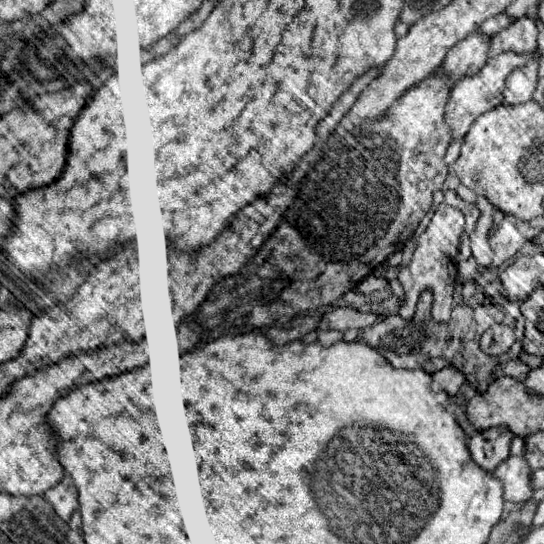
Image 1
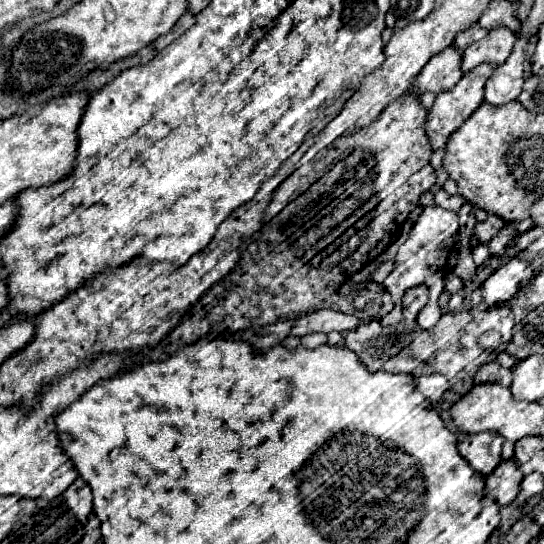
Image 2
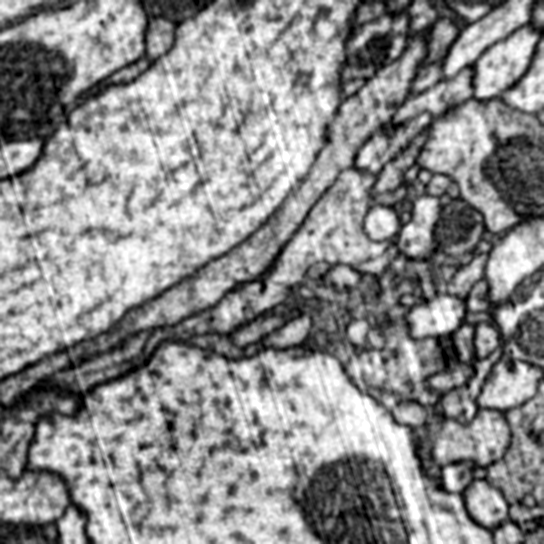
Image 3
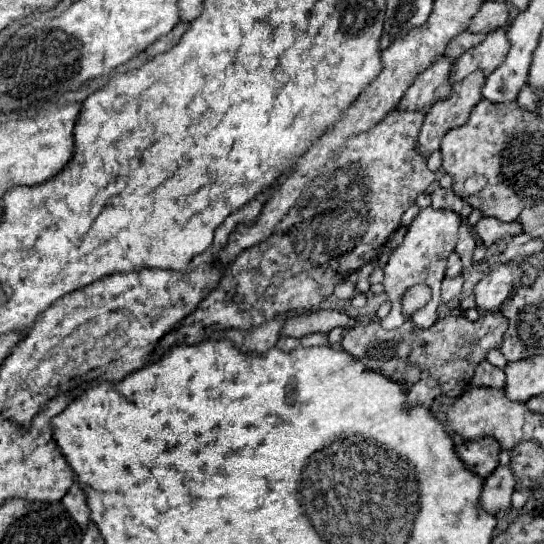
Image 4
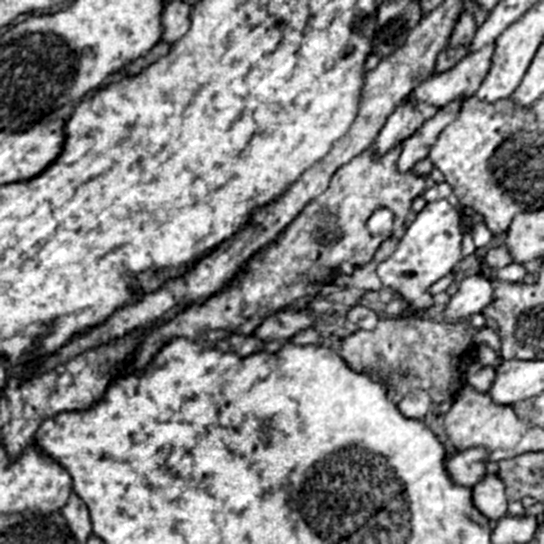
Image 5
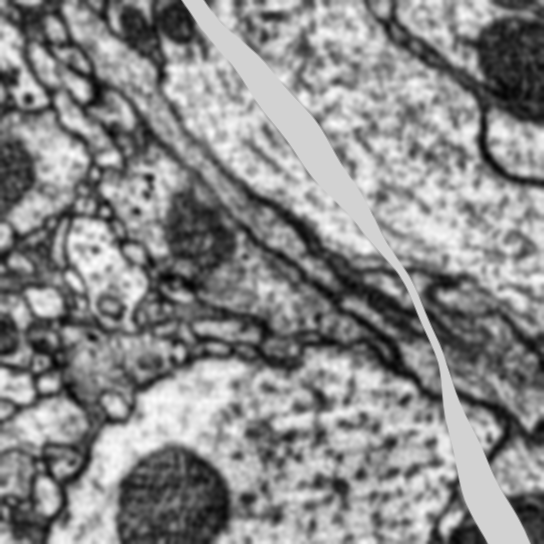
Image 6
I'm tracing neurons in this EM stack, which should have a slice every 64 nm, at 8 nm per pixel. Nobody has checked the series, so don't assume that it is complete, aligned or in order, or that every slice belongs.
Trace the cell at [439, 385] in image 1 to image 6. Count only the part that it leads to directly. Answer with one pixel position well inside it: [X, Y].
[112, 403]

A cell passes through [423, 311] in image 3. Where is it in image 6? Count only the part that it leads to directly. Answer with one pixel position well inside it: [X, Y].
[44, 302]

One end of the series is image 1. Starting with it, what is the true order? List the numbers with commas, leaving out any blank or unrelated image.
1, 2, 4, 6, 5, 3

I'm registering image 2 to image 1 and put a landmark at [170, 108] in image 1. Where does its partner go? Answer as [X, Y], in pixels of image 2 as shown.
[158, 110]

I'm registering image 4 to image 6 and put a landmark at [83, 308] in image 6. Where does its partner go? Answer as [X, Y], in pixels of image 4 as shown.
[446, 300]

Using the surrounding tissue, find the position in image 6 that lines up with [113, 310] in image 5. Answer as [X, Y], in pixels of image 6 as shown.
[433, 309]

